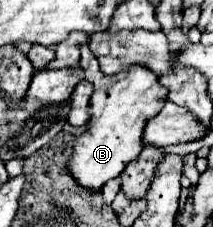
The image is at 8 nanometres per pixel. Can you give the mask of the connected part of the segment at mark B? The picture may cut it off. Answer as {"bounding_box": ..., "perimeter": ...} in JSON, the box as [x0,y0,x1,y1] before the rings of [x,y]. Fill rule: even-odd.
{"bounding_box":[68,45,166,189],"perimeter":[[[84,45],[80,49],[80,65],[86,73],[86,79],[94,85],[92,93],[92,113],[90,113],[90,127],[84,135],[76,139],[72,163],[68,163],[70,173],[82,187],[90,189],[102,189],[104,183],[124,171],[124,167],[136,159],[142,151],[142,131],[146,125],[146,119],[156,115],[160,111],[160,105],[166,101],[166,93],[158,83],[158,77],[148,71],[146,67],[130,67],[115,75],[102,75],[98,59],[92,55],[90,47]]]}

